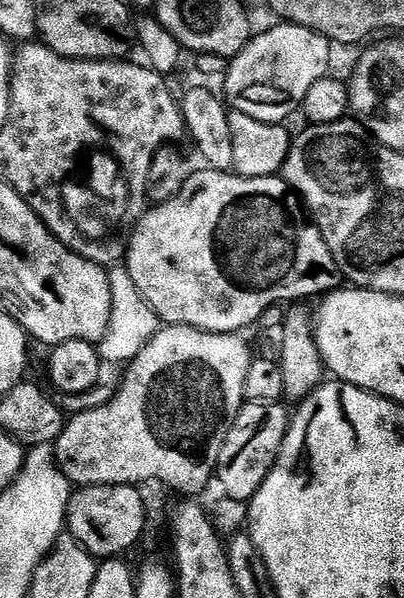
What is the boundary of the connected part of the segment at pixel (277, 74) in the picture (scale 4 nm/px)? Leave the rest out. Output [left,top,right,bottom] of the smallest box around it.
[223,22,331,124]

